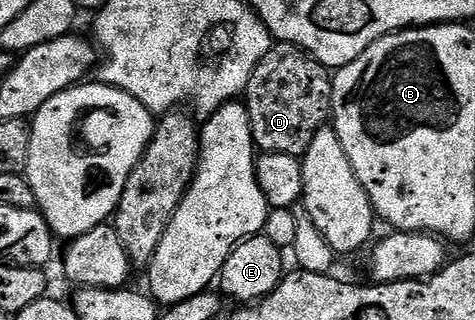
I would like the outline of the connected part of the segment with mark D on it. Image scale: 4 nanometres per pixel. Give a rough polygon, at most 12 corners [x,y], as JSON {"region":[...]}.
{"region":[[273,45],[248,81],[253,143],[303,156],[332,113],[329,67]]}

